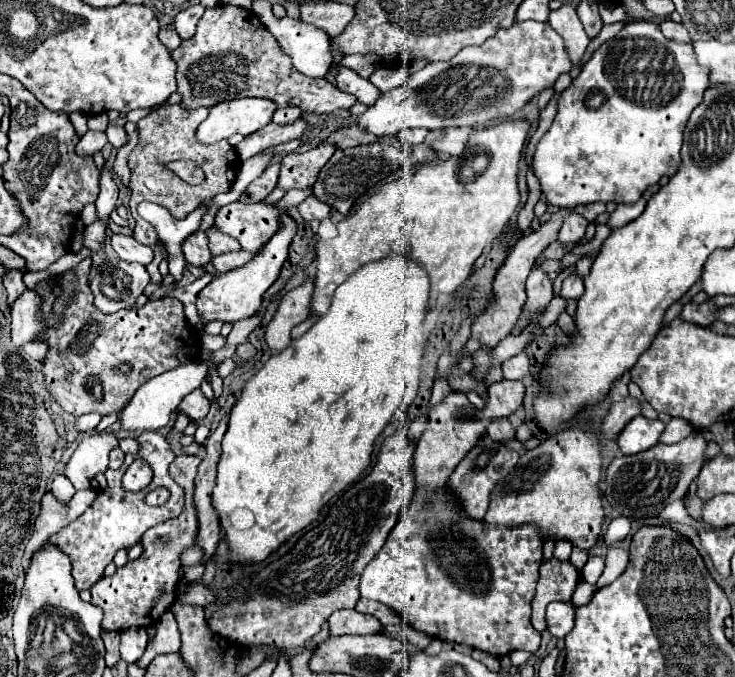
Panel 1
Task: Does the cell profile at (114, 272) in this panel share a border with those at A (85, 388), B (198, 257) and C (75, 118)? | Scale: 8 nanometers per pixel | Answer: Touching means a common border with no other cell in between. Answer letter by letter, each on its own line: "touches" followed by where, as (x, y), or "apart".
A: touches (96, 306)
B: apart
C: apart

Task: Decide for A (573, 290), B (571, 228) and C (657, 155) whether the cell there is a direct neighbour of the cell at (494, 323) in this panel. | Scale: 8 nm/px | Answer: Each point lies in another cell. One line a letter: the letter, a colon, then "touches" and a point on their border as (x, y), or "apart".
A: apart
B: touches (568, 216)
C: touches (583, 203)

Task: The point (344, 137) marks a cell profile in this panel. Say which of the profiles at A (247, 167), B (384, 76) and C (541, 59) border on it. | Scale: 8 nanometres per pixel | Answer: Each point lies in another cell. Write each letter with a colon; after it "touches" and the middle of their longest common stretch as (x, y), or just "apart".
A: apart
B: apart
C: touches (369, 131)

